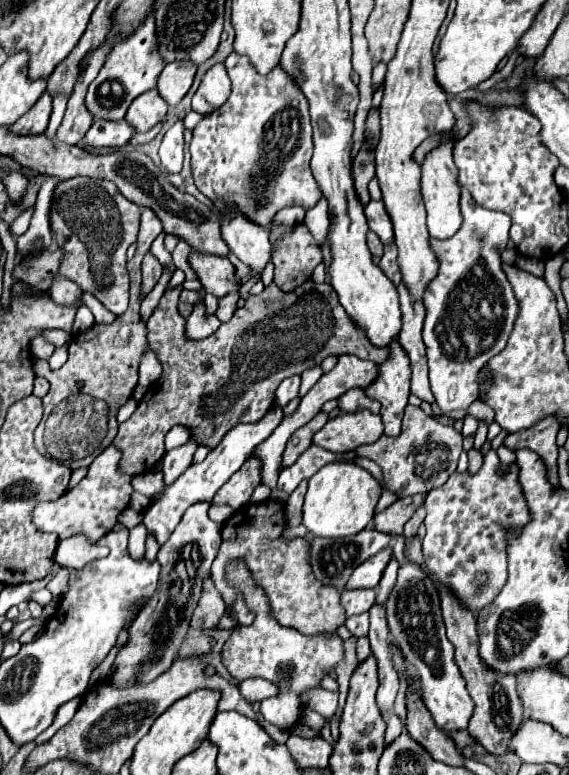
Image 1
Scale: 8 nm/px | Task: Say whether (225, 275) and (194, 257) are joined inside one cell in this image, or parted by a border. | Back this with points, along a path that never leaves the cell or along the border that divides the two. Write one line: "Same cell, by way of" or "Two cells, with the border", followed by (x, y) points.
Same cell, by way of (211, 261)

